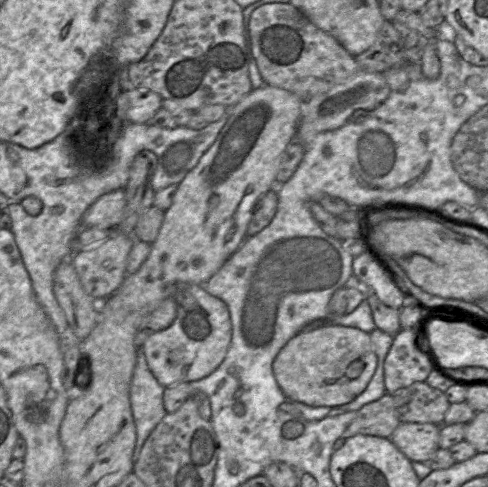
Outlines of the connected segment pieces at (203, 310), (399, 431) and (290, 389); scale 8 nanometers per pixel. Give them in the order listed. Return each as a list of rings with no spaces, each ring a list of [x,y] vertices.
[[[203,285],[179,286],[173,298],[177,303],[173,323],[151,334],[142,345],[150,370],[163,387],[199,380],[211,374],[224,360],[232,338],[227,304],[208,293]]]
[[[400,422],[390,436],[393,444],[411,461],[425,462],[438,449],[442,425]]]
[[[331,322],[313,330],[301,330],[283,346],[272,364],[274,377],[284,395],[313,407],[351,402],[366,389],[376,367],[377,355],[370,334]]]

